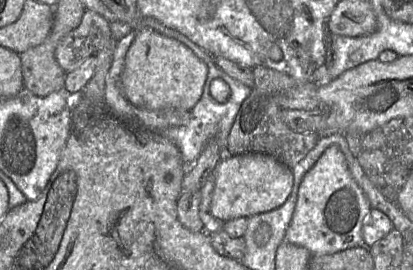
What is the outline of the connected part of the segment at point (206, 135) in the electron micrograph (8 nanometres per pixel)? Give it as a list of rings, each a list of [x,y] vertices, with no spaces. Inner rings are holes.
[[[139,17],[139,27],[151,28],[152,30],[160,33],[161,35],[164,35],[168,38],[172,38],[181,42],[187,48],[189,48],[192,52],[194,50],[195,55],[199,57],[207,65],[207,69],[208,69],[208,74],[207,74],[207,78],[204,84],[203,93],[199,101],[196,103],[196,105],[189,111],[190,119],[188,120],[188,122],[184,125],[166,128],[159,132],[178,147],[181,153],[181,157],[185,166],[186,173],[198,159],[205,144],[214,137],[216,132],[218,136],[219,147],[220,147],[220,158],[222,159],[223,156],[227,155],[228,136],[229,136],[231,127],[233,125],[234,119],[236,117],[236,114],[241,104],[243,103],[243,101],[250,94],[251,88],[247,87],[243,83],[231,78],[226,73],[224,73],[215,64],[214,57],[210,53],[208,53],[207,51],[205,51],[198,45],[196,45],[195,43],[190,41],[186,36],[179,33],[178,31],[165,27],[156,19]],[[216,78],[220,78],[224,80],[230,87],[230,90],[231,90],[230,97],[228,101],[226,101],[225,103],[218,103],[211,96],[210,84]]]

